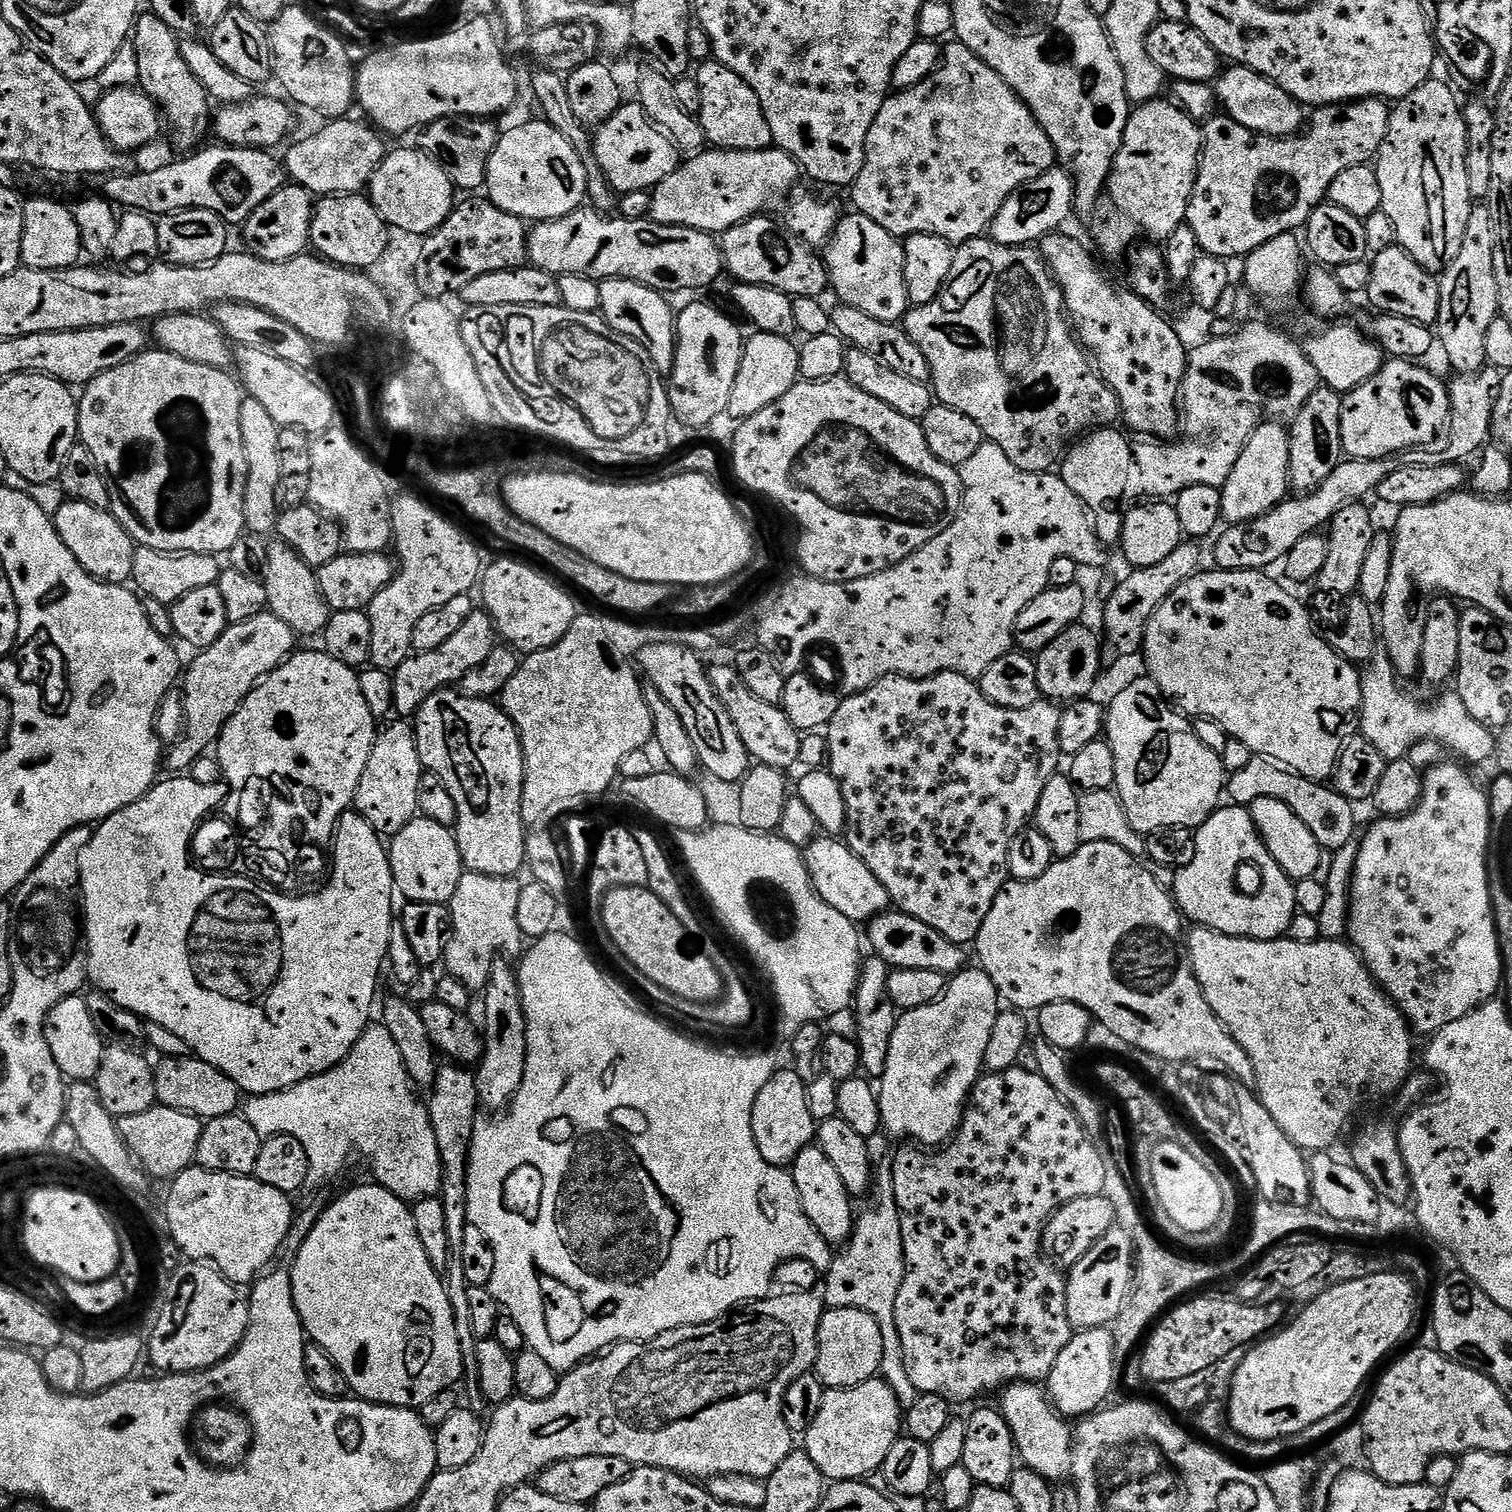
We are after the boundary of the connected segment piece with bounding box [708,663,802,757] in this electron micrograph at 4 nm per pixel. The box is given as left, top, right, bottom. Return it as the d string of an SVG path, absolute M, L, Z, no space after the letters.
M731 663L711 665L708 677L722 706L726 706L749 757L755 752L802 752L802 733L792 725L790 718L786 718L783 707L762 702L762 698L754 698L754 694L750 694L750 690L741 682L738 670Z

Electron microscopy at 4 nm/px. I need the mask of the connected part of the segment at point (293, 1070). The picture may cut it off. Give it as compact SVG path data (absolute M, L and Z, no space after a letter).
M191 778L168 779L172 780L161 779L153 783L152 789L141 800L110 814L95 825L90 842L86 842L80 855L82 936L86 941L86 976L91 987L103 992L118 1007L130 1010L148 1024L166 1026L170 1034L178 1034L178 1038L186 1042L191 1055L225 1072L240 1087L241 1093L249 1097L265 1096L271 1092L293 1088L306 1078L338 1066L338 1062L342 1062L346 1054L350 1054L350 1050L373 1019L372 1003L376 1000L380 971L385 971L388 959L394 923L394 885L385 841L359 812L344 810L339 813L340 825L334 828L334 835L338 838L336 876L332 876L331 882L323 885L320 891L308 892L304 896L287 896L280 890L260 892L260 888L252 888L252 884L244 884L244 880L204 880L204 876L196 876L196 872L192 872L192 868L184 864L184 844L188 844L188 832L192 832L192 827L198 824L200 812L204 812L204 808L212 808L216 800L228 800L230 789L224 782L202 786L202 782L194 782Z

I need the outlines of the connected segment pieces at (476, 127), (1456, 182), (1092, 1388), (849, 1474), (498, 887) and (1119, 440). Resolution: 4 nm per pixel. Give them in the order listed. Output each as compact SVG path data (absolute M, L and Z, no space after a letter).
M447 116L424 125L419 133L418 147L427 156L440 161L457 189L483 189L488 174L488 160L502 135L501 129L496 129L492 124L495 123L491 119L478 116Z
M1428 79L1391 109L1386 138L1374 167L1378 186L1382 186L1380 206L1383 212L1390 214L1390 222L1394 222L1396 244L1406 249L1425 270L1440 274L1458 258L1458 250L1462 250L1462 238L1466 238L1466 222L1470 222L1474 201L1470 186L1466 186L1468 139L1462 104L1456 101L1450 85L1436 79Z
M1107 1327L1077 1331L1066 1350L1058 1354L1058 1362L1054 1362L1054 1370L1046 1381L1046 1391L1056 1411L1065 1418L1083 1418L1097 1411L1116 1384L1116 1363L1114 1338Z
M873 1378L858 1386L849 1388L827 1389L822 1398L822 1410L818 1410L818 1418L814 1418L814 1426L803 1433L803 1451L814 1458L814 1466L822 1470L825 1481L842 1480L863 1481L871 1472L879 1473L886 1462L886 1454L890 1454L890 1446L902 1435L902 1405L892 1387L883 1378Z
M465 871L464 876L458 882L458 890L454 890L454 898L450 905L450 911L452 914L452 930L448 937L448 945L444 951L443 965L446 969L447 975L457 976L469 990L482 990L488 985L488 979L492 974L492 967L494 962L501 954L508 954L504 952L512 952L522 942L522 935L518 926L518 896L522 887L519 879L510 876L491 876L490 874L478 874L477 872Z
M1116 426L1098 428L1077 439L1058 468L1058 474L1066 486L1070 486L1076 497L1094 513L1094 527L1105 546L1120 543L1124 512L1116 509L1116 503L1123 498L1128 488L1128 478L1134 474L1134 448L1128 445L1127 438L1118 429Z

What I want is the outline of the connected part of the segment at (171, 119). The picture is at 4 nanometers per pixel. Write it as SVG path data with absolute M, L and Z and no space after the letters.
M148 10L145 16L143 13L136 17L130 49L136 55L133 57L138 66L138 87L156 101L167 127L168 124L172 127L173 142L180 148L188 148L184 150L196 150L205 143L204 135L210 132L210 97L202 82L190 74L190 66L186 66L186 58L182 58L180 41L181 37L172 32L162 18Z

